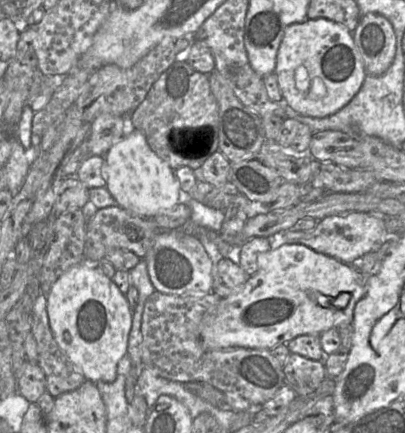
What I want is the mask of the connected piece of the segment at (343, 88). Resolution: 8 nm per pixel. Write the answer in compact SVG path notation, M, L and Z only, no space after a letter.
M306 18L285 29L275 74L284 105L312 118L325 118L342 109L358 93L366 77L352 32L325 18Z

